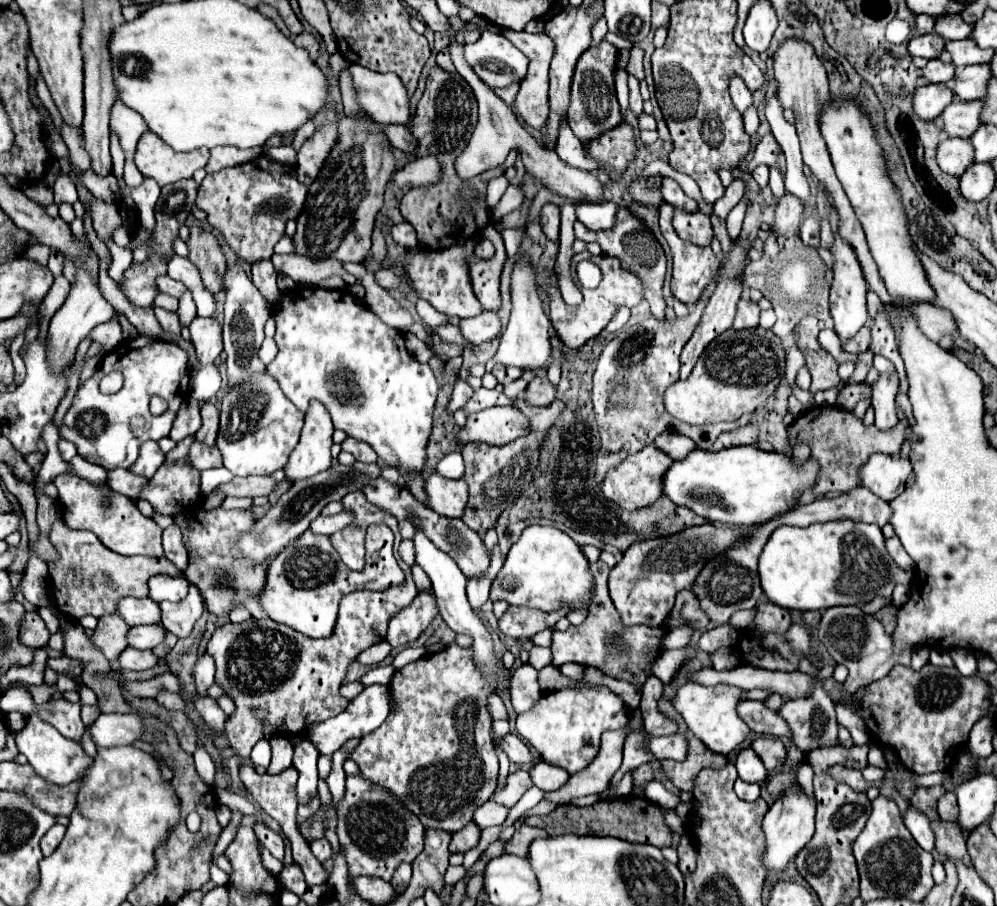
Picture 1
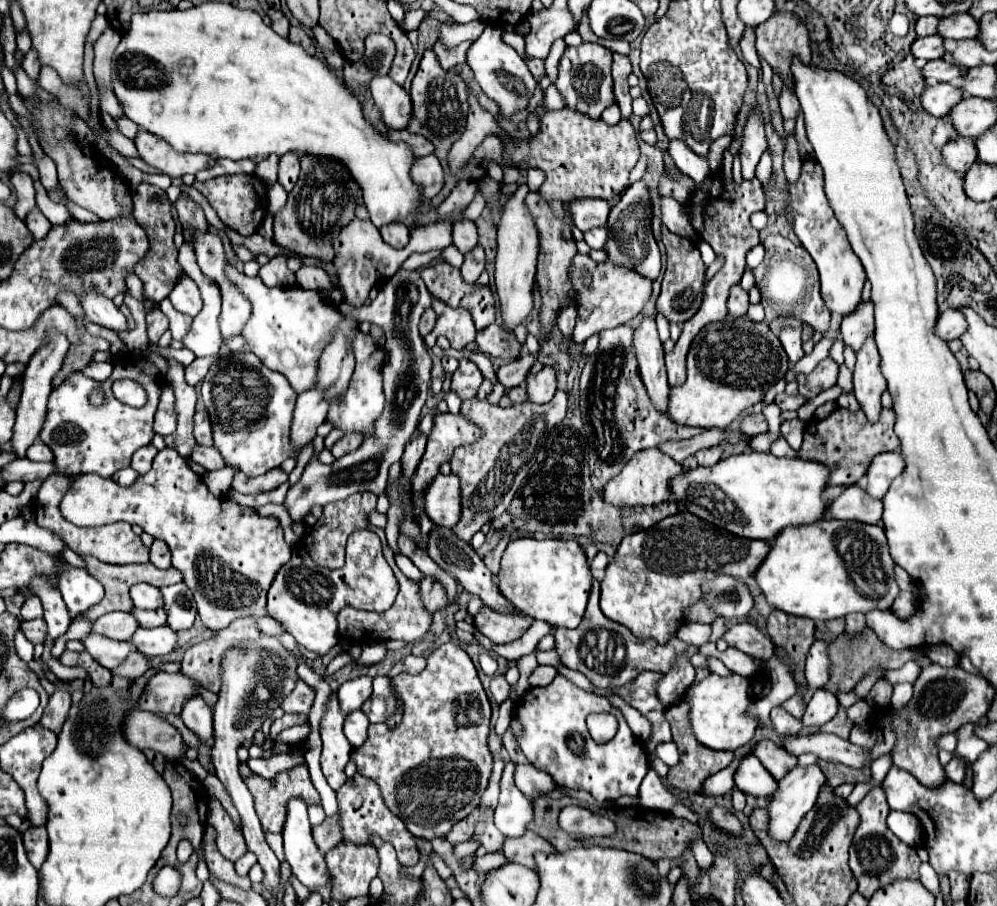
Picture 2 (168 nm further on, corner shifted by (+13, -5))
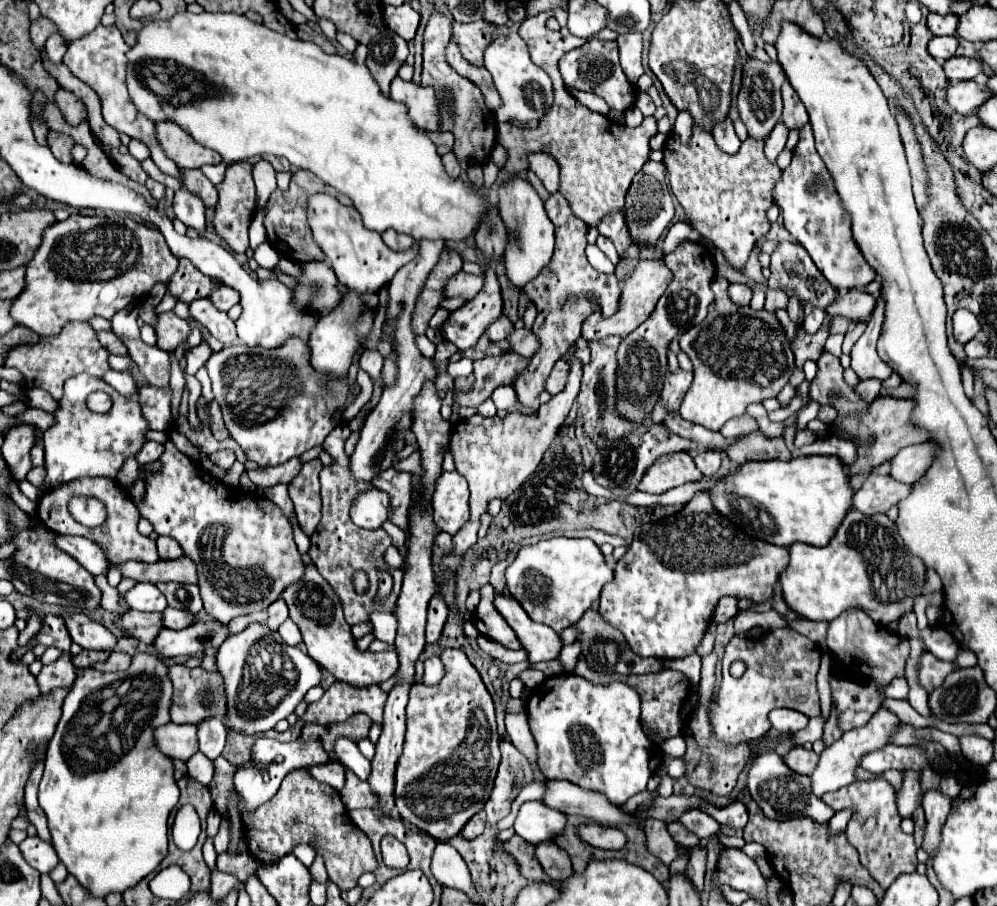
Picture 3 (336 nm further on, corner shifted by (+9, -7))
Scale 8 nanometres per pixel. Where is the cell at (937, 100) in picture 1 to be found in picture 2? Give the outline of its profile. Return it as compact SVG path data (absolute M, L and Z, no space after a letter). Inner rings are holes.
M937 83L923 91L921 105L927 109L927 113L935 117L947 117L953 105L957 105L965 97L965 91L961 87L955 87L951 83Z

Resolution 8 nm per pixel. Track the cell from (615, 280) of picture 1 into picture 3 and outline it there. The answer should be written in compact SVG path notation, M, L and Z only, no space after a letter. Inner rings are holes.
M641 259L633 271L627 273L625 283L623 283L623 293L621 293L621 301L619 301L619 309L615 315L611 317L603 317L603 315L591 315L589 319L583 321L583 337L585 341L593 341L593 339L603 339L607 335L629 335L631 331L635 331L655 309L659 297L663 295L663 291L667 289L667 285L671 283L671 271L667 269L667 265L663 261L657 259Z

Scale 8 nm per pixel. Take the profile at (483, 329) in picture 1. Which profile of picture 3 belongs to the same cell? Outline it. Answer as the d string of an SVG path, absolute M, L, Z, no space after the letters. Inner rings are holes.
M513 329L511 335L507 337L507 341L511 345L511 351L515 351L515 353L519 353L523 357L531 357L539 347L535 335L531 331L527 331L527 329Z

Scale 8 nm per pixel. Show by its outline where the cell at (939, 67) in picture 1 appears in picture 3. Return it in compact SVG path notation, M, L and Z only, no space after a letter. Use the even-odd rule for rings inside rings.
M951 57L943 63L943 71L949 81L963 81L973 79L981 73L981 61L967 59L967 57Z

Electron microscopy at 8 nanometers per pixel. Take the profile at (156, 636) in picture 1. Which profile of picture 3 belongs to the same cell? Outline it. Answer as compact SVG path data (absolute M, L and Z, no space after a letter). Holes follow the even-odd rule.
M215 619L193 623L185 629L163 629L155 637L155 653L161 657L193 657L207 647L219 647L227 639L227 625Z

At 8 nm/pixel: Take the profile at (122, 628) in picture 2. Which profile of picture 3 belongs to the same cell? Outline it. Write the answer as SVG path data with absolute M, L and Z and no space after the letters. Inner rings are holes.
M127 611L119 619L115 619L115 625L123 629L129 637L139 639L143 643L153 643L157 633L161 631L161 613L141 613L141 611Z

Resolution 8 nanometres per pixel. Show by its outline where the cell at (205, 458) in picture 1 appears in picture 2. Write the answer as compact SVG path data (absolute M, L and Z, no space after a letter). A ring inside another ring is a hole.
M197 445L191 453L191 459L195 463L199 463L201 467L205 467L207 471L213 471L213 469L223 469L225 467L225 461L221 457L221 453L215 449L215 447L201 447Z

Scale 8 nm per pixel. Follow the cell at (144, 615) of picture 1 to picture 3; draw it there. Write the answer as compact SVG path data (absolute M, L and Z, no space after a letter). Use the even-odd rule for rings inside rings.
M167 607L163 611L163 627L169 629L183 629L187 625L191 625L195 621L195 615L189 615L187 611L179 611L179 609L171 609Z

